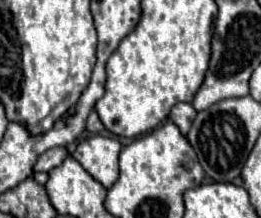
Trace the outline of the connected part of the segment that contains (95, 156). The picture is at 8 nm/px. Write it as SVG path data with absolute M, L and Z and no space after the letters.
M91 136L79 142L75 152L71 154L99 184L111 188L119 176L117 158L121 152L121 144L109 136Z

